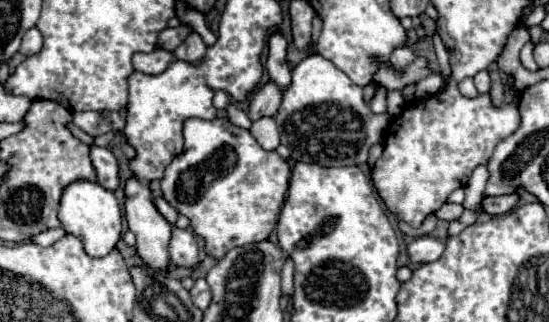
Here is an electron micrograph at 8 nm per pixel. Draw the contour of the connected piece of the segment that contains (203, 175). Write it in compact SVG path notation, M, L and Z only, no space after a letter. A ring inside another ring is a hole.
M217 117L211 121L189 119L185 121L183 135L185 149L167 167L161 181L161 191L163 197L181 215L189 217L193 231L205 239L207 255L211 255L213 259L221 259L229 249L269 239L271 231L277 225L277 217L289 189L289 165L277 155L277 151L261 149L247 129L233 125L227 117Z

